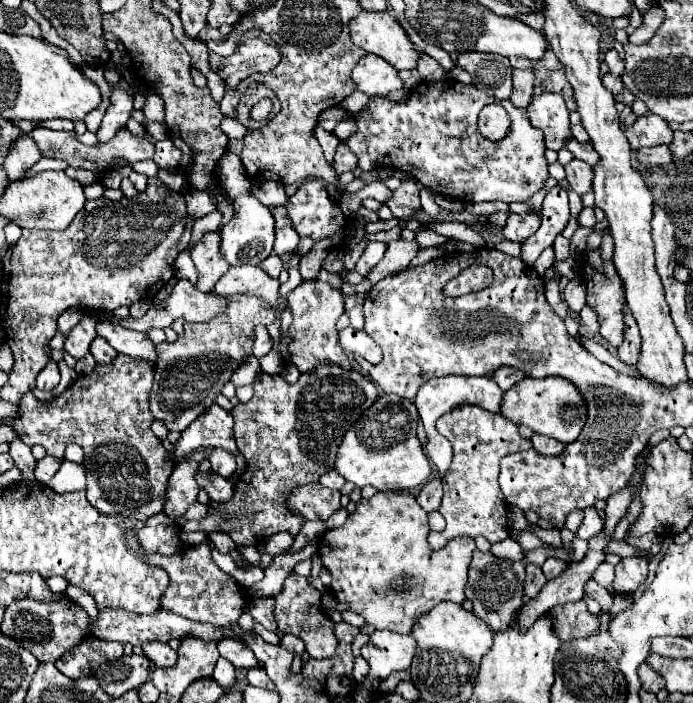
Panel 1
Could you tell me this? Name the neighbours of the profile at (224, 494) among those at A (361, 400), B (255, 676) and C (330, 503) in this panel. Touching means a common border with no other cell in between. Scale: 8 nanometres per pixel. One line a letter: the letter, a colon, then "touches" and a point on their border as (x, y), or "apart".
A: touches (226, 500)
B: apart
C: apart

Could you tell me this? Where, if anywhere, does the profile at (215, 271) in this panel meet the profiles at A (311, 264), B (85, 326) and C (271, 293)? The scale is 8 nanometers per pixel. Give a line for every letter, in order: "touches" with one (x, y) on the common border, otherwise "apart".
A: apart
B: apart
C: touches (221, 276)

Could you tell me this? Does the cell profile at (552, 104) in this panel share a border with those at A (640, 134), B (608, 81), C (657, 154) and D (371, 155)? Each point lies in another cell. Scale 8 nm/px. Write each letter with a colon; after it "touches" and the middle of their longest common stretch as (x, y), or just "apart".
A: apart
B: apart
C: apart
D: touches (535, 127)

